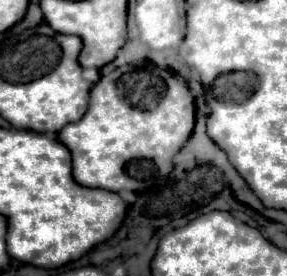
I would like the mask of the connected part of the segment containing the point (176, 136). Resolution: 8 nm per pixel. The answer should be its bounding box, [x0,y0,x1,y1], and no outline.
[59,62,195,192]

